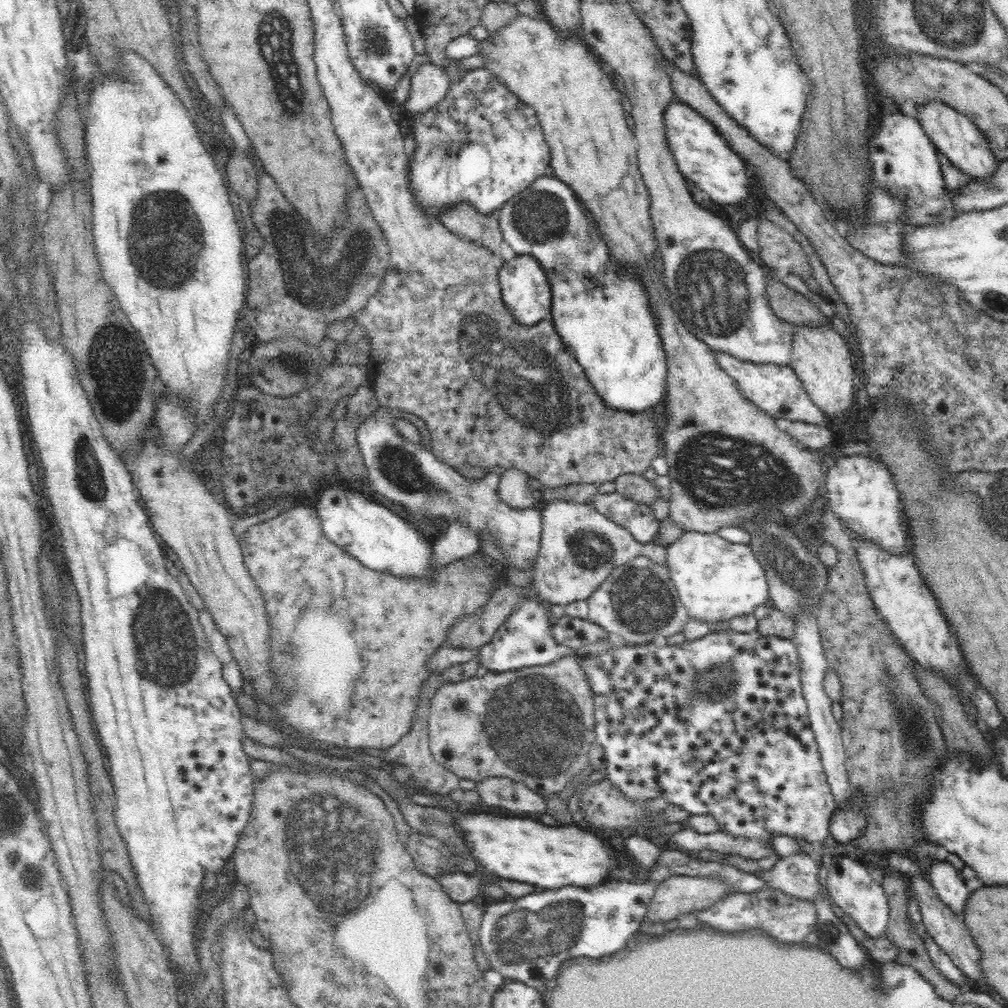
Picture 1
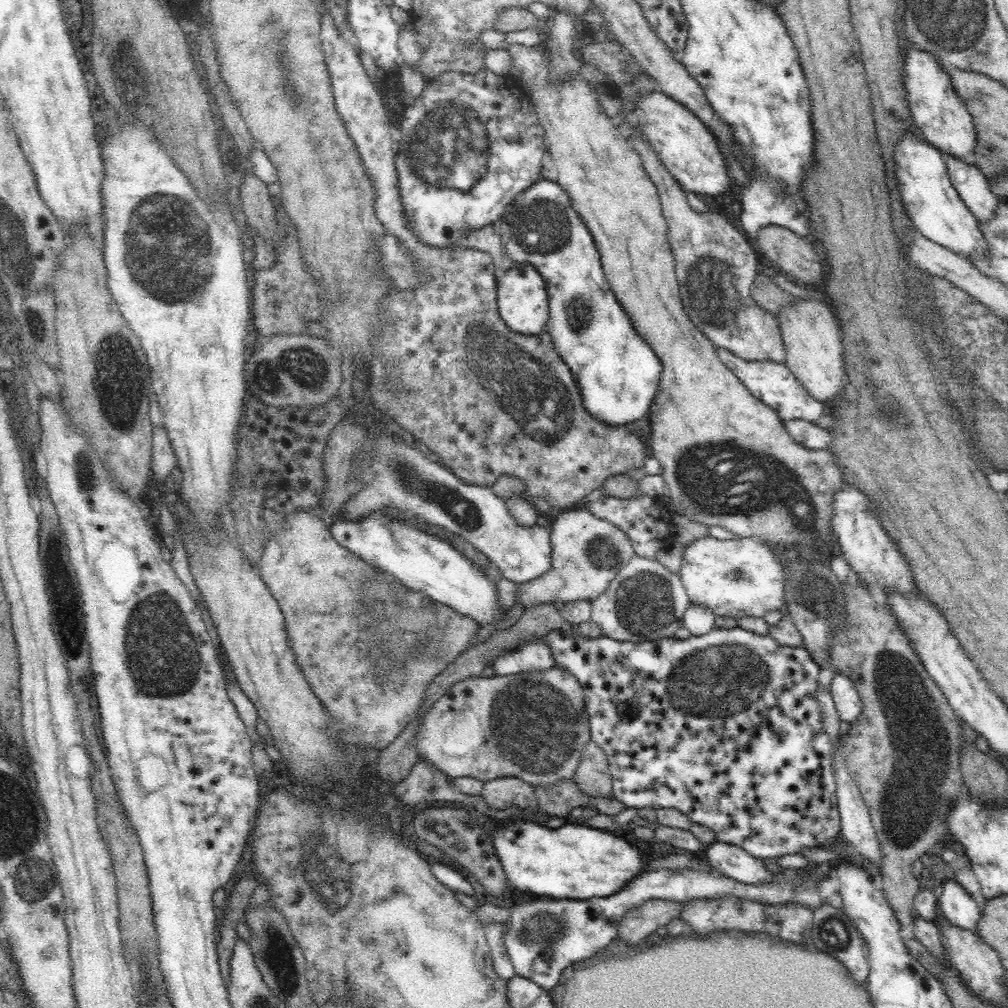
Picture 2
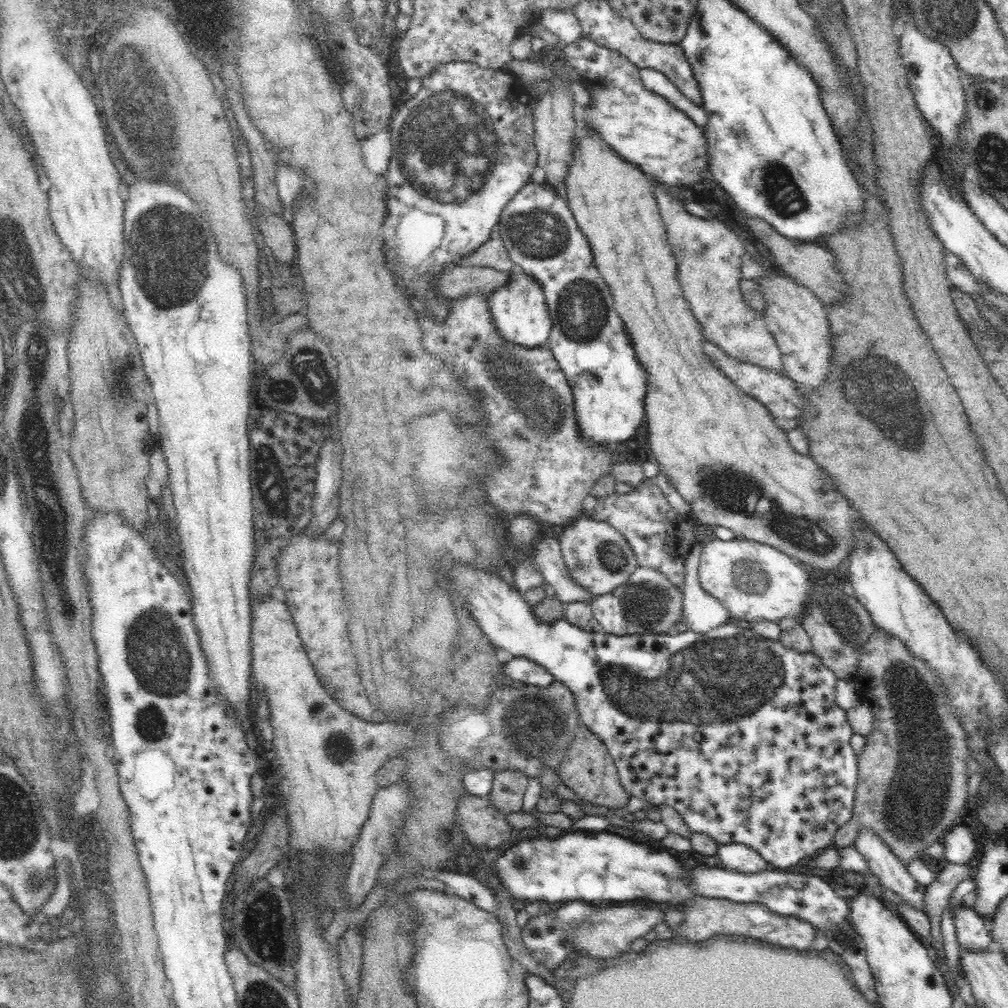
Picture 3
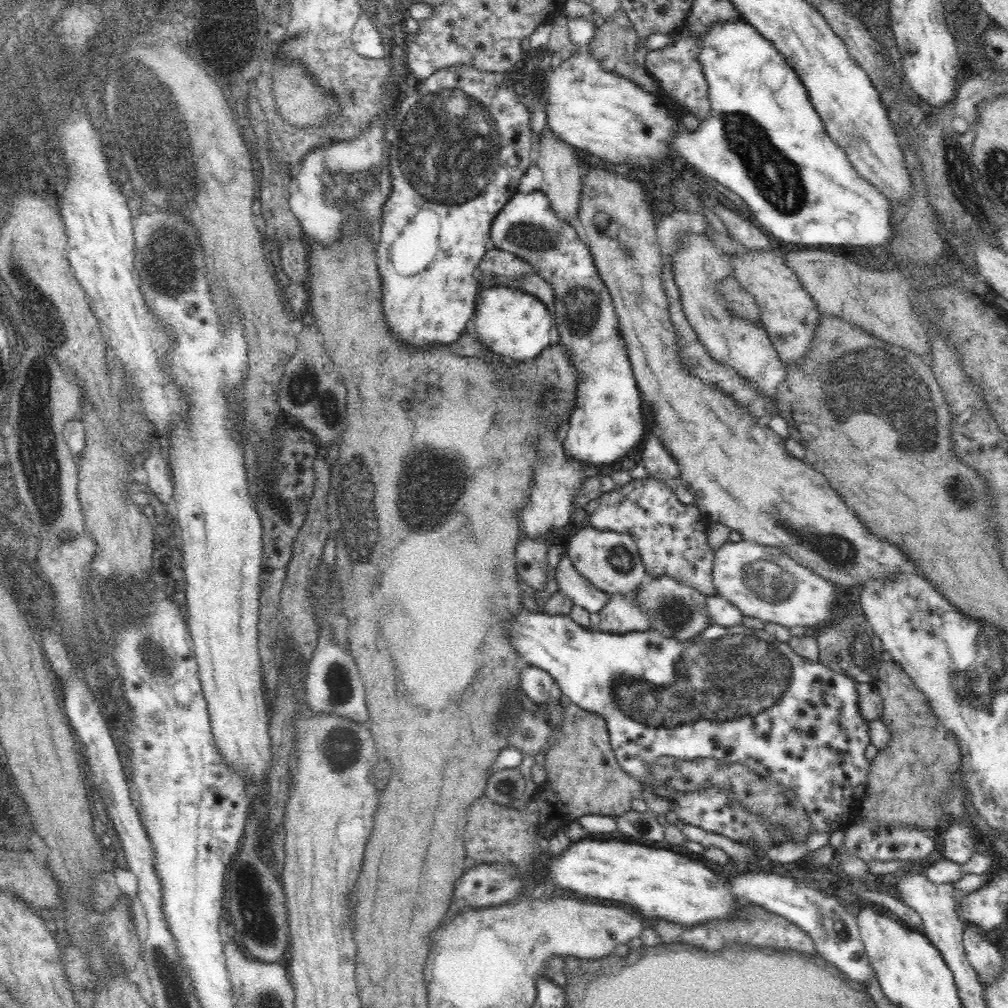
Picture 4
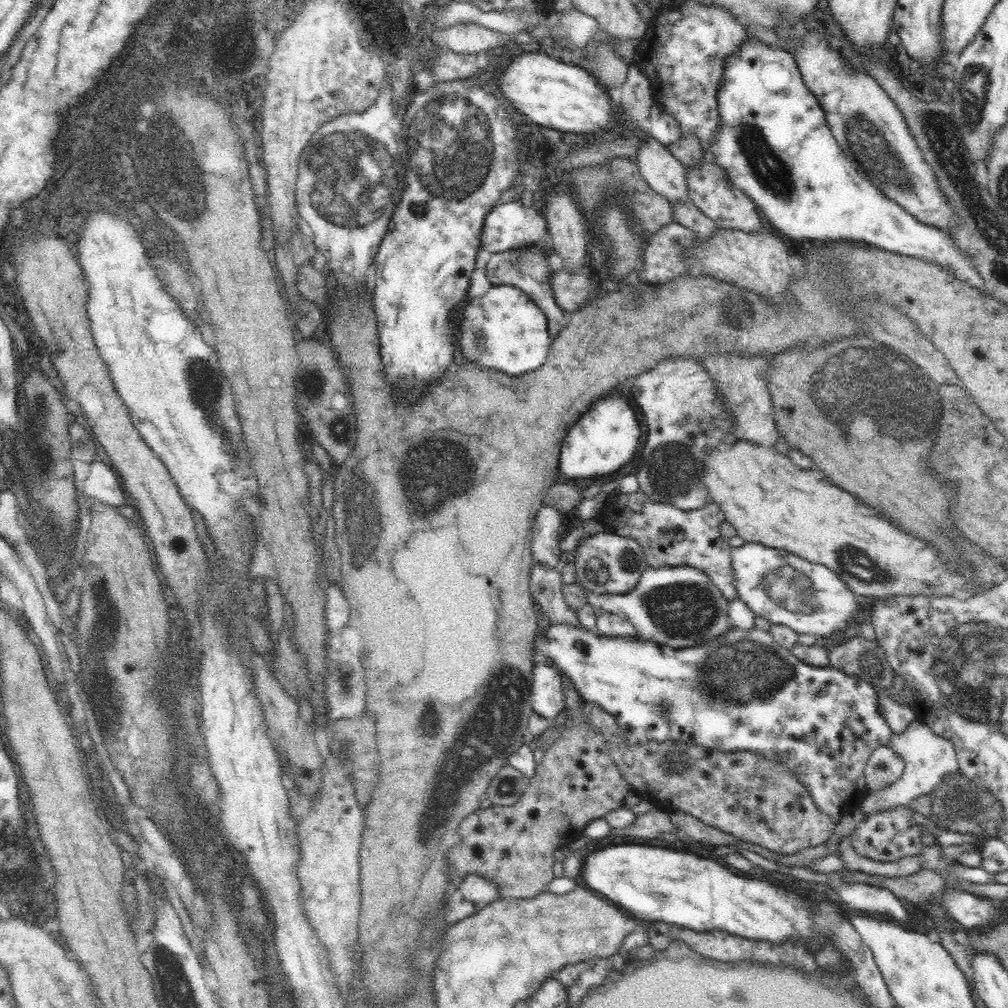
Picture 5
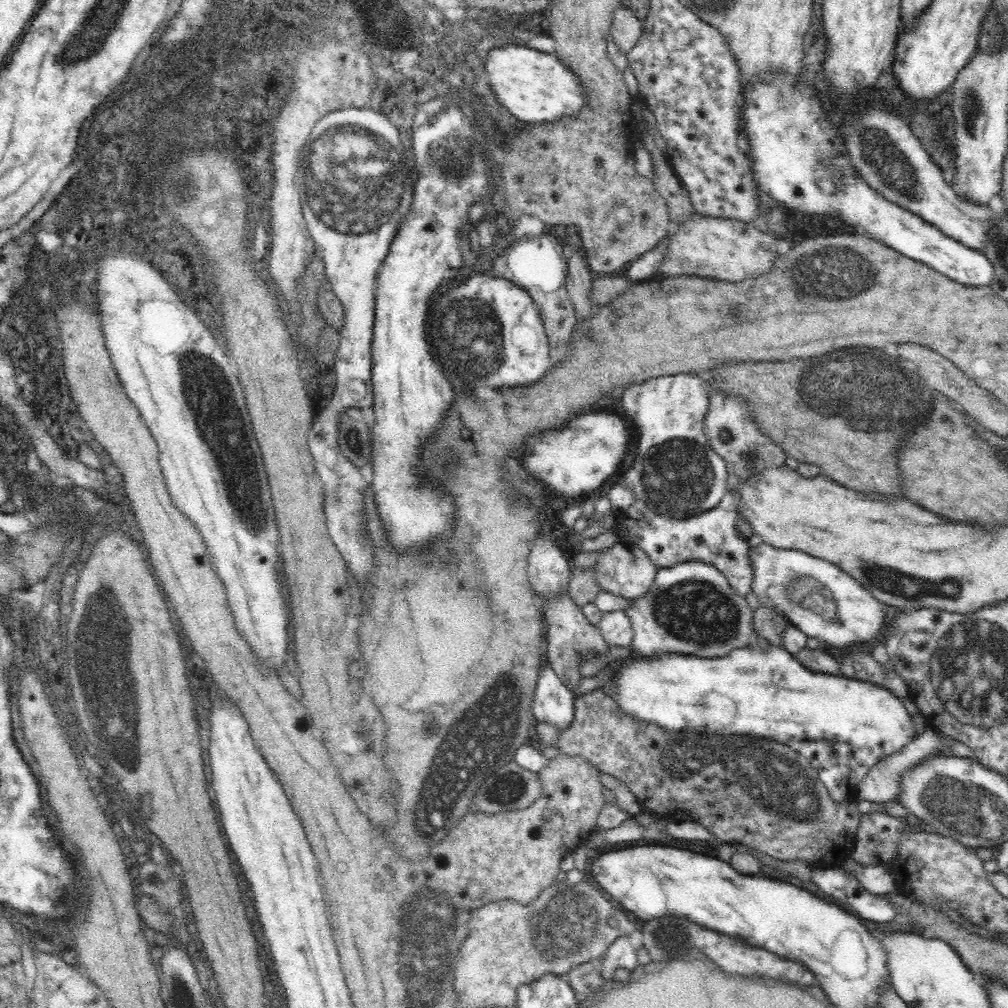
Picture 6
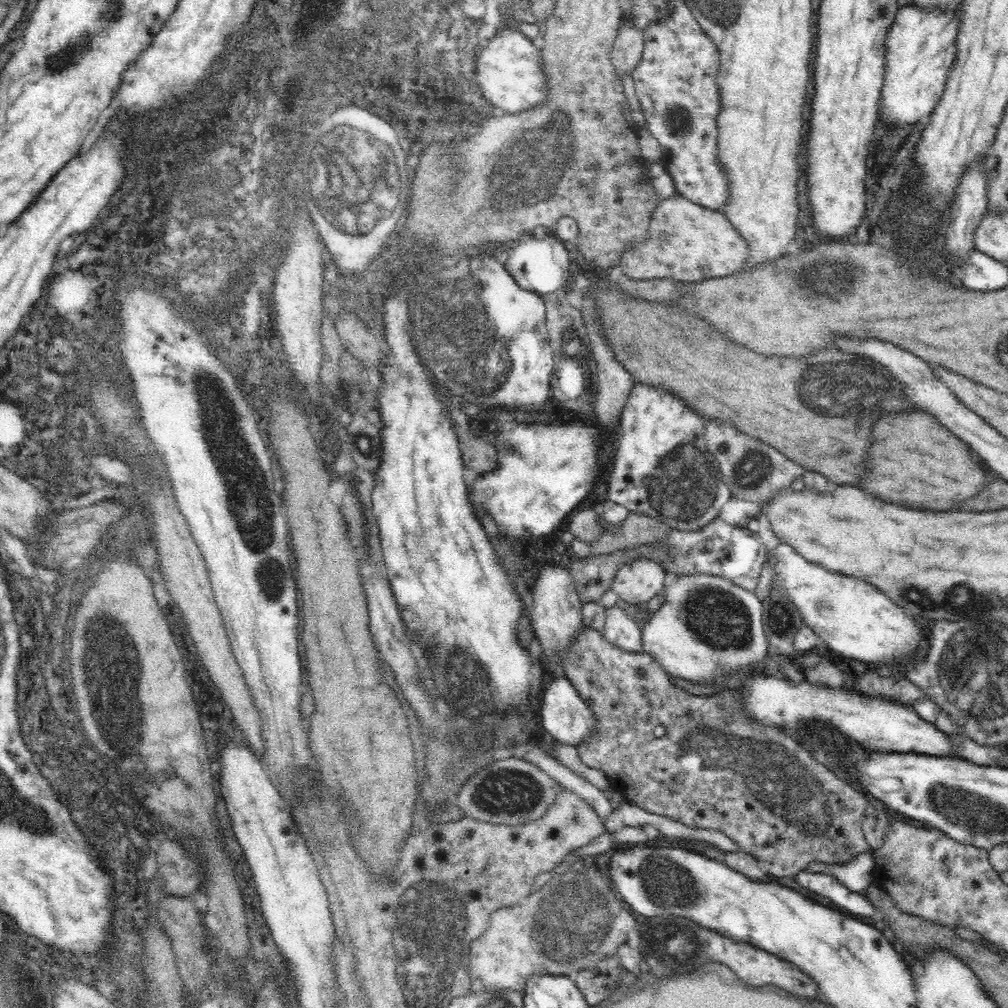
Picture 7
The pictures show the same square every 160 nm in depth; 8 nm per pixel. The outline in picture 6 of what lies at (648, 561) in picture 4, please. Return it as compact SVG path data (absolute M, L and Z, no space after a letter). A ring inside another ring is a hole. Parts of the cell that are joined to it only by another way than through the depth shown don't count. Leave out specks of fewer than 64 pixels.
M636 499L626 511L630 522L622 524L628 534L628 543L638 546L654 563L656 569L672 568L683 562L702 561L714 566L726 577L726 581L740 596L746 596L754 582L754 571L750 567L750 547L746 537L736 527L737 514L716 506L704 514L674 520L653 512L642 500Z

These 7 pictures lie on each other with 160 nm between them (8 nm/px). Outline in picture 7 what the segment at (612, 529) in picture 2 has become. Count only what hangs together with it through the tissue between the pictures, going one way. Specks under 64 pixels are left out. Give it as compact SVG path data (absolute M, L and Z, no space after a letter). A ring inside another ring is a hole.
M644 557L627 563L614 572L616 576L610 581L611 589L620 596L623 604L644 604L663 592L666 572L660 563Z

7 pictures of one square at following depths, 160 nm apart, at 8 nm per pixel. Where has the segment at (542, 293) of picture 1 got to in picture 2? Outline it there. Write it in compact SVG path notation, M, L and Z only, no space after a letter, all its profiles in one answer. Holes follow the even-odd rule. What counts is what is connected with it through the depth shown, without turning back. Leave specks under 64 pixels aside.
M524 261L514 264L497 280L497 305L508 328L522 335L537 335L547 326L549 302L545 280L534 265Z

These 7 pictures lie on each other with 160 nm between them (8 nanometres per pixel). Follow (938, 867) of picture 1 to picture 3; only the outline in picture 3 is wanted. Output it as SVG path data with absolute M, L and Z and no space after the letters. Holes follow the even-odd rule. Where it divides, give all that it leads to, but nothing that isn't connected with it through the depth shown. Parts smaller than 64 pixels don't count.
M957 906L953 910L953 920L961 953L986 949L990 944L992 938L984 926L984 917L974 907Z

